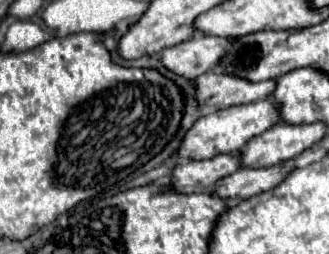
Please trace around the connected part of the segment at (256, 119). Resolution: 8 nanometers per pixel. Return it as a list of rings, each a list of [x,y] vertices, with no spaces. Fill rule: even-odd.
[[[272,98],[224,108],[224,110],[218,110],[214,114],[202,116],[186,132],[186,138],[184,138],[184,142],[182,142],[182,146],[180,146],[180,150],[178,150],[176,156],[190,156],[194,160],[206,160],[206,158],[212,158],[216,154],[242,150],[252,138],[256,138],[262,132],[270,130],[278,122],[280,122],[280,110],[278,110],[278,106],[276,106],[276,102]]]

